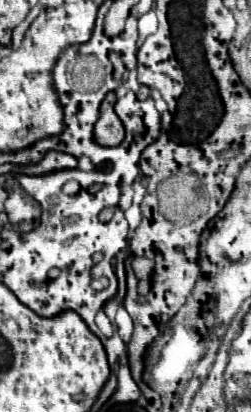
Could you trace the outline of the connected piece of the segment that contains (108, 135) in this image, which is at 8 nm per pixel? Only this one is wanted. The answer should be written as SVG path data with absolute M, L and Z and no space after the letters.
M107 94L103 104L101 104L101 116L95 124L95 140L101 146L119 146L125 138L123 124L121 124L119 116L113 110L115 100L117 100L115 94Z

